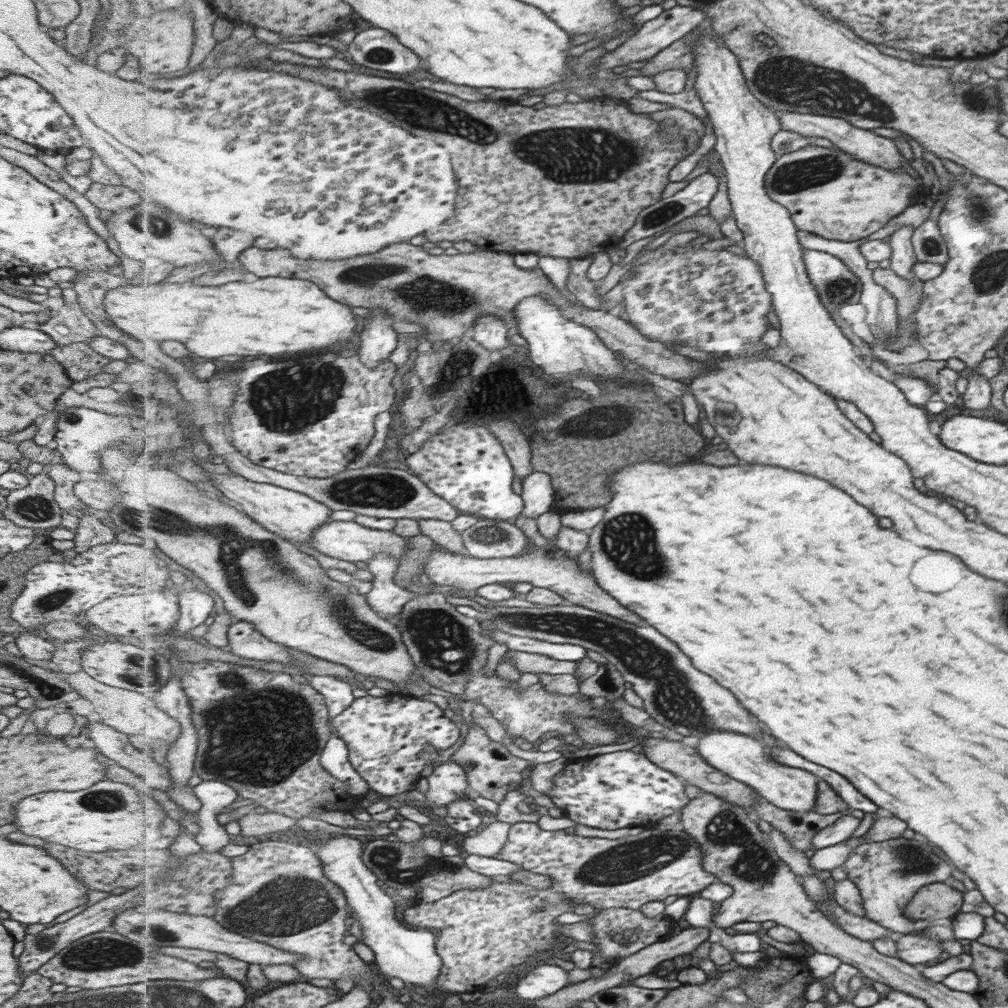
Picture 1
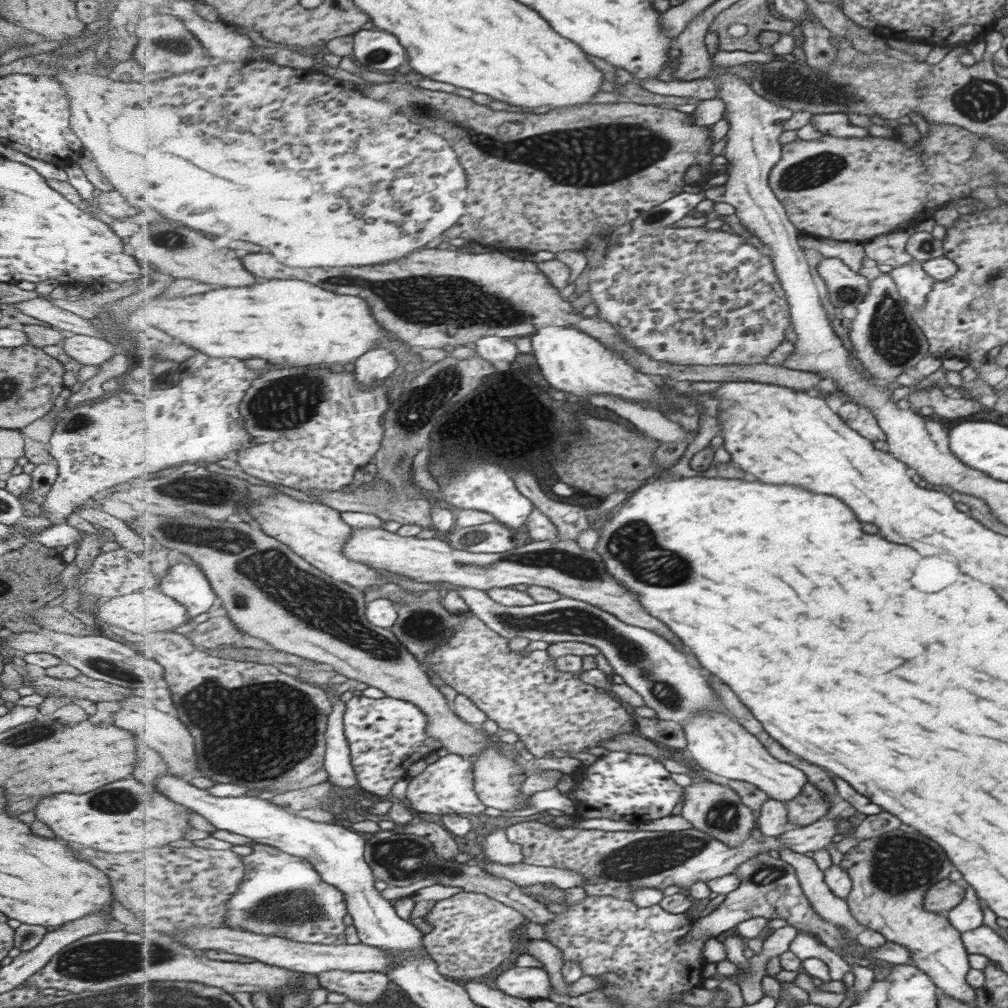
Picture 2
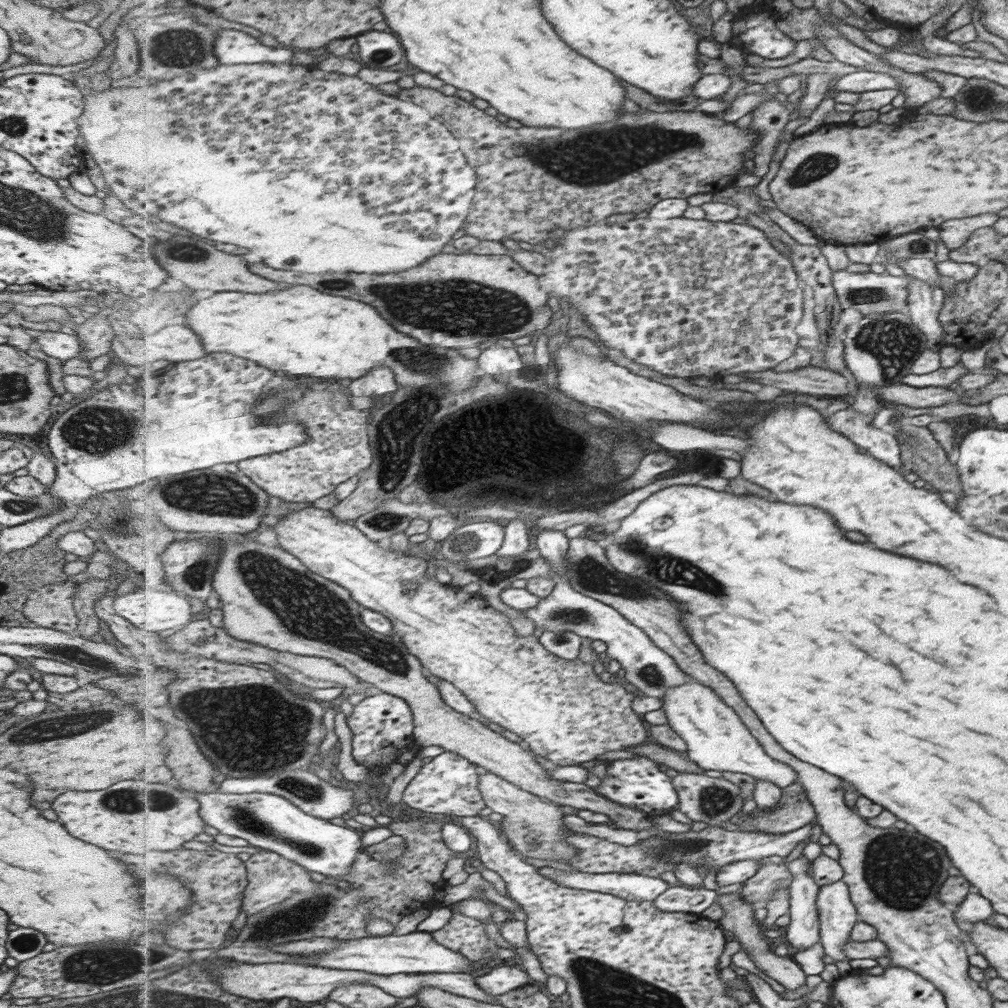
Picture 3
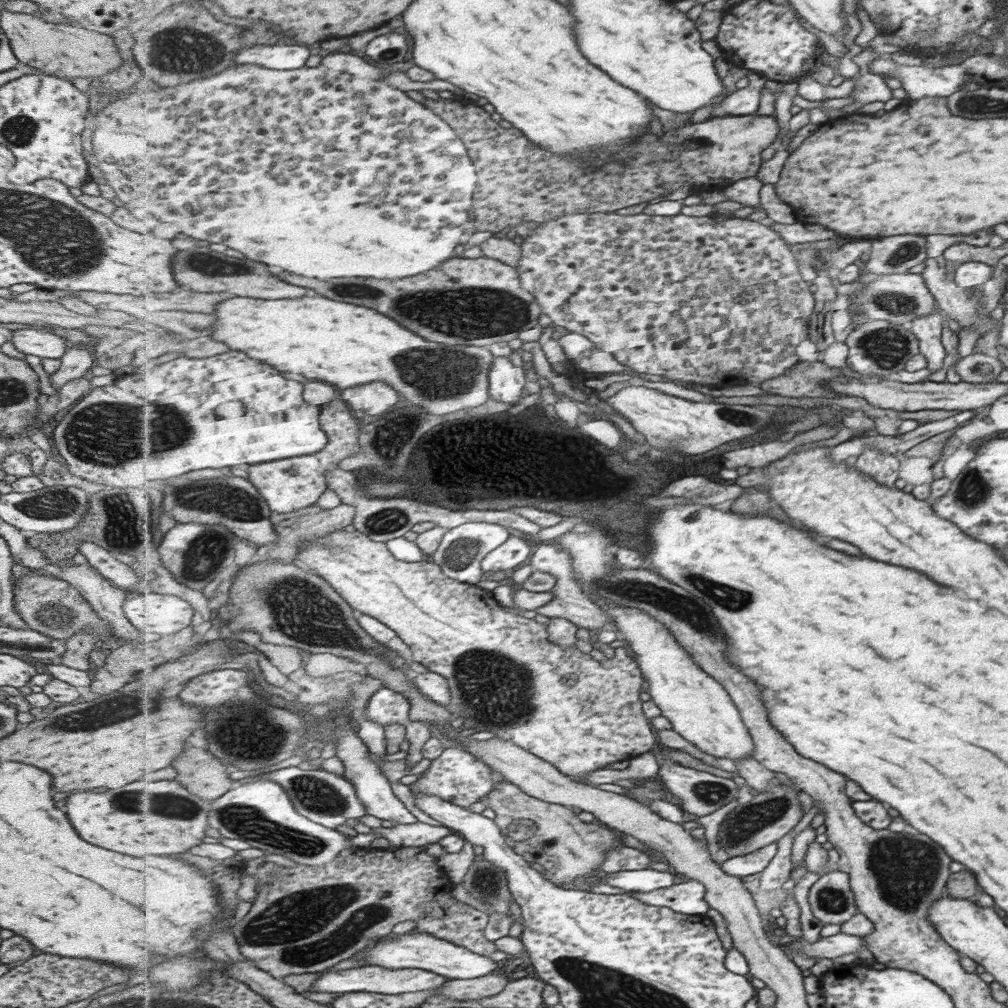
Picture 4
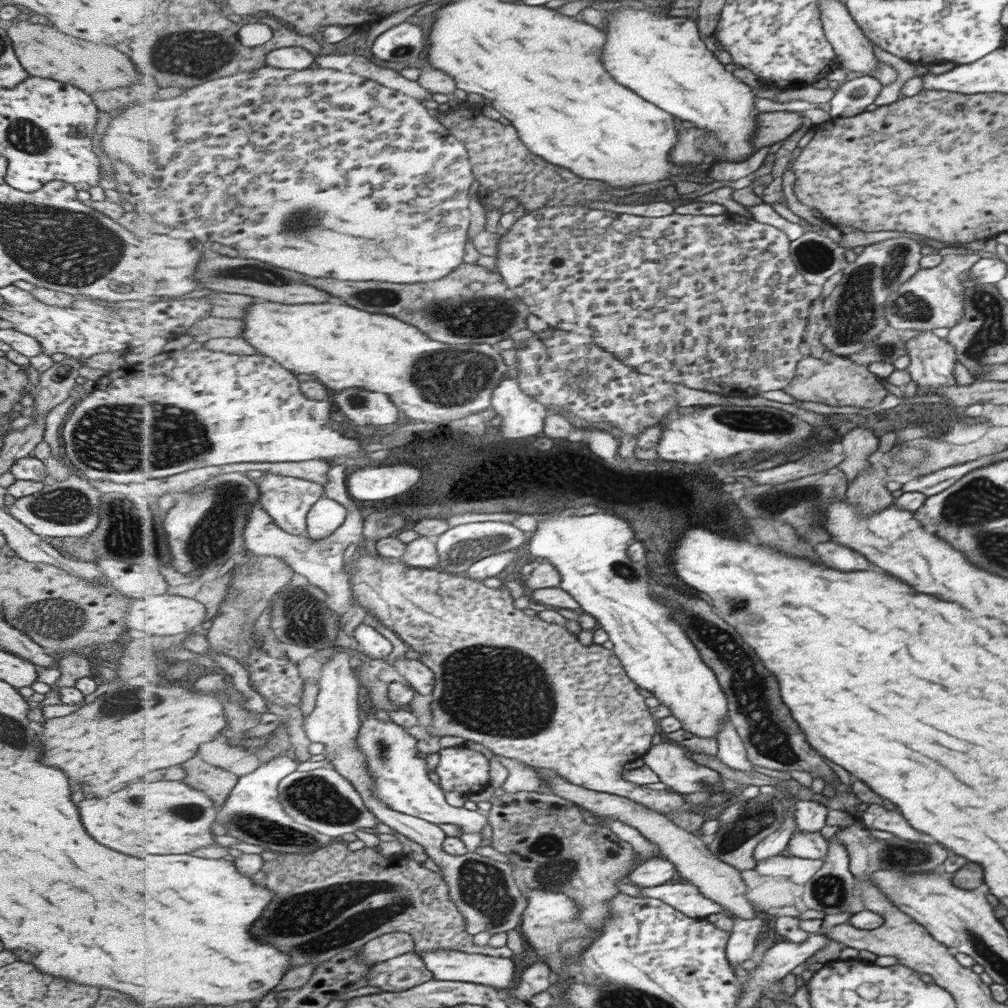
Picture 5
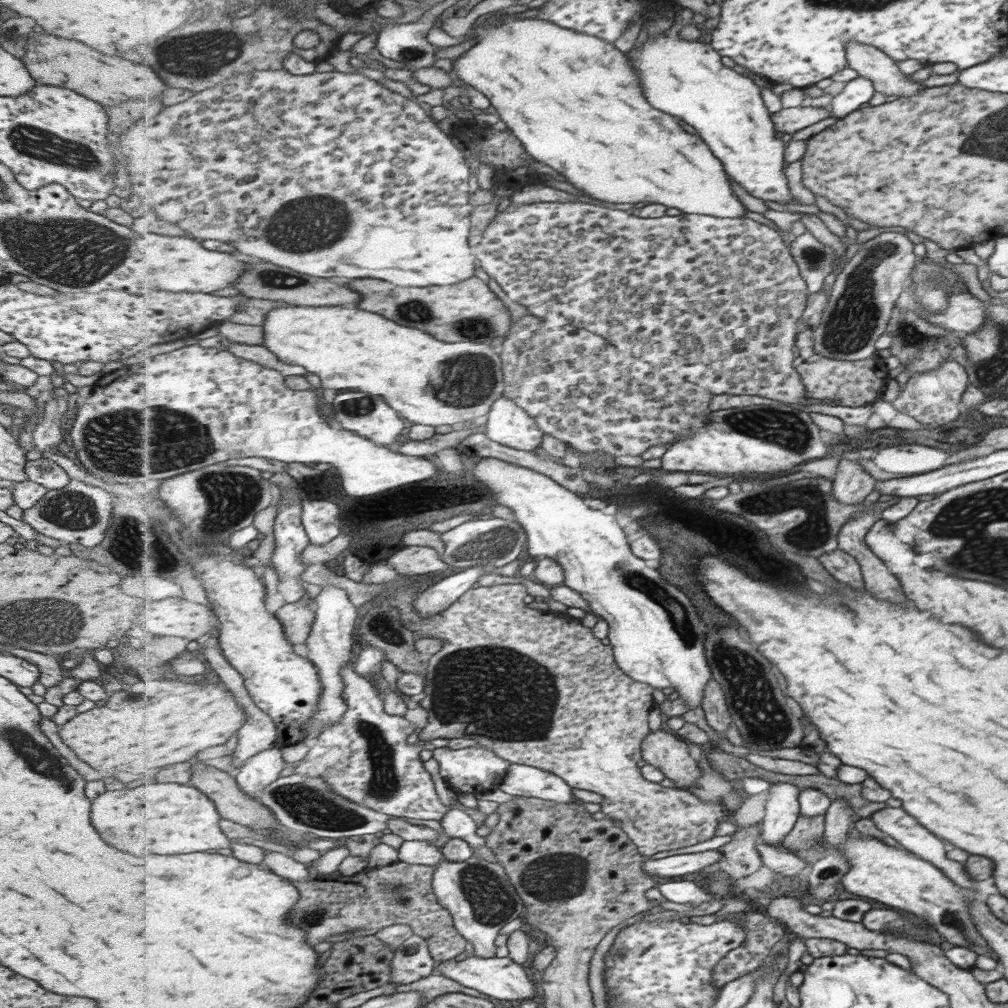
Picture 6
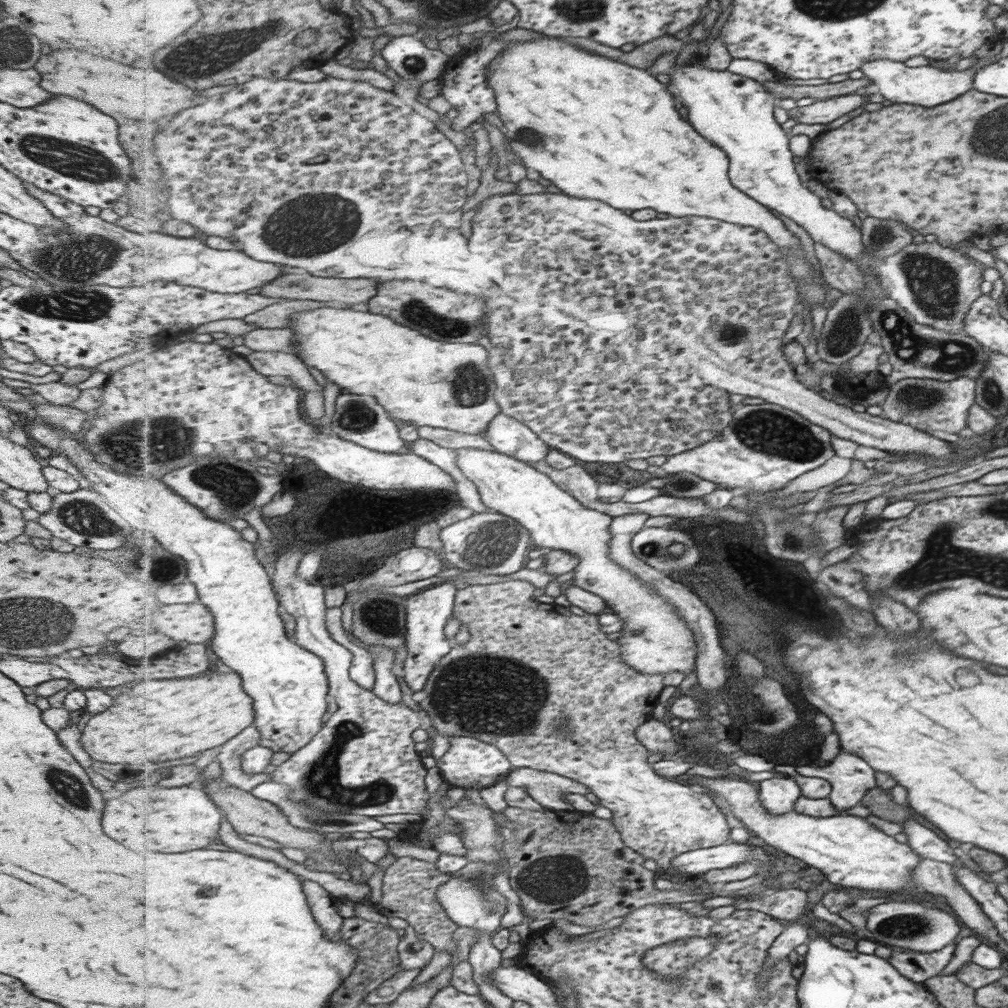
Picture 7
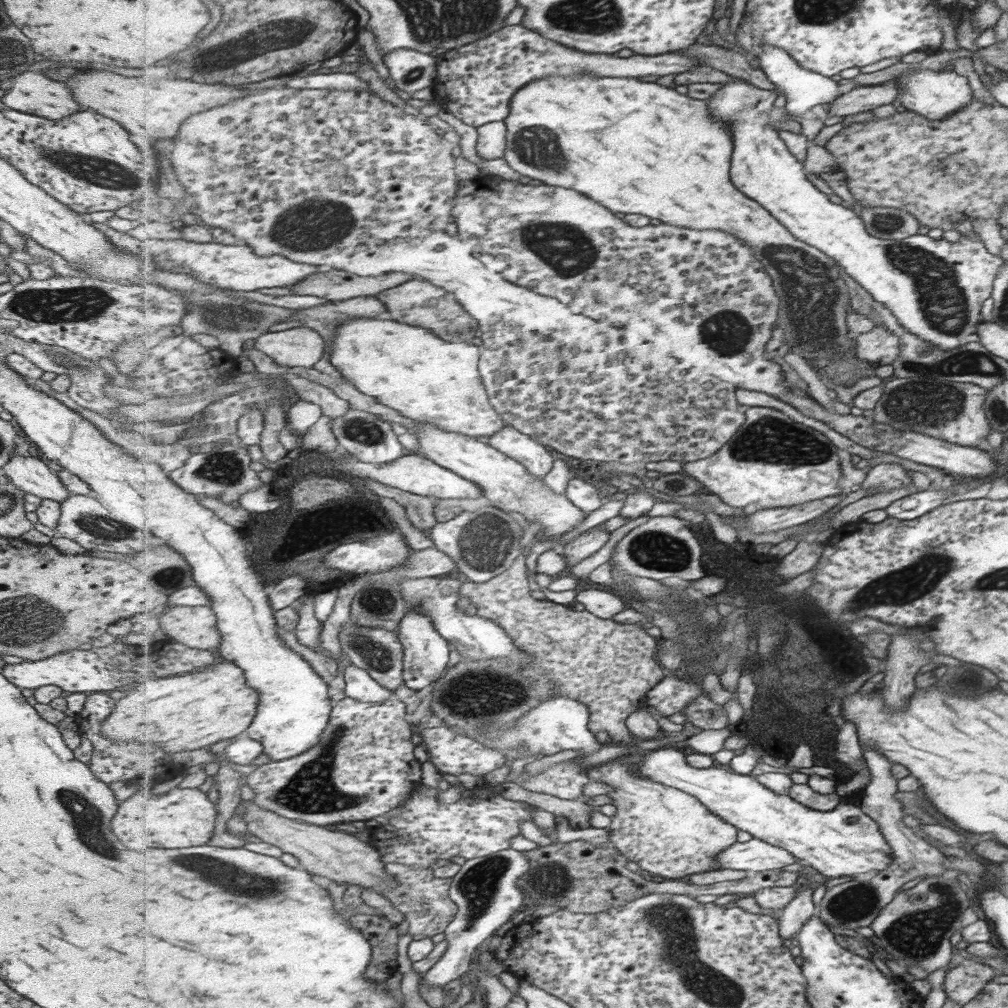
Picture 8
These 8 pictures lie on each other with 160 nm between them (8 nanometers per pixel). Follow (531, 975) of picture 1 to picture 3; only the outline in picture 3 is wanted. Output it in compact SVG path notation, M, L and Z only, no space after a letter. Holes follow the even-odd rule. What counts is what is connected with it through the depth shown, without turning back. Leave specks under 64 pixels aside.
M514 965L497 967L476 979L479 986L493 994L494 998L534 983L524 969L516 968Z

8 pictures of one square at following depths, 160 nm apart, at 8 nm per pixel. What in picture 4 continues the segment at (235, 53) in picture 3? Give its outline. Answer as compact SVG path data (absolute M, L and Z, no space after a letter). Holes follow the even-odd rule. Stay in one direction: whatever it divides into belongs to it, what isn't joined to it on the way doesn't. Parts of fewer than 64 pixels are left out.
M261 44L261 46L239 50L235 61L239 65L249 64L274 70L295 70L295 68L303 68L309 56L311 56L311 50L305 46Z

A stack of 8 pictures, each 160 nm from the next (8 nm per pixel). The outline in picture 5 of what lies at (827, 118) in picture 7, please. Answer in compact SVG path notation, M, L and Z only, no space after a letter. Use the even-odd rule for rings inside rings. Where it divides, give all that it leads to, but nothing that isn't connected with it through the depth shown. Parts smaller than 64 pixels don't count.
M773 111L761 113L758 116L758 125L752 136L754 152L759 152L767 145L777 144L797 132L806 118L800 112Z

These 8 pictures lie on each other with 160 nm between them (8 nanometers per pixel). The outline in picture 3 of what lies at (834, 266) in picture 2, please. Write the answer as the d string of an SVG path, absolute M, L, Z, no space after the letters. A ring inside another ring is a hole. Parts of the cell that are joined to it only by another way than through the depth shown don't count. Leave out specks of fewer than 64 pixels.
M841 269L832 271L831 284L834 288L839 307L842 310L852 308L861 315L887 314L887 312L907 314L908 280L909 276L892 276L886 271L883 273L854 273Z

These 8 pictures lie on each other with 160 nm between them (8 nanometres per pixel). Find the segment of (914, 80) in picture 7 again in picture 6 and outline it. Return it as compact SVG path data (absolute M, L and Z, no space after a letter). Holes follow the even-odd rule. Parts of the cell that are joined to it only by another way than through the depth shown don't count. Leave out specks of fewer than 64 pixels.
M851 42L845 46L849 66L859 77L871 81L875 92L897 98L911 98L923 94L925 88L919 81L911 81L899 72L896 62L888 58L881 50L865 44Z

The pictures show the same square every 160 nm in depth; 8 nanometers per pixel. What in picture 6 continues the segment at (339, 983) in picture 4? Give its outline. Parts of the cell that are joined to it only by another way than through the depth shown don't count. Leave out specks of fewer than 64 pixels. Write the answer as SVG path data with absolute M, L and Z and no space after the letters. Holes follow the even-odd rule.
M416 933L409 940L405 940L394 950L390 982L405 985L431 976L437 961L430 953L430 949L426 939Z

